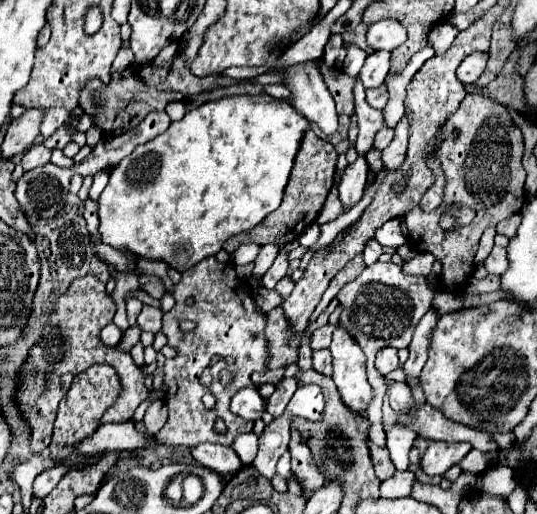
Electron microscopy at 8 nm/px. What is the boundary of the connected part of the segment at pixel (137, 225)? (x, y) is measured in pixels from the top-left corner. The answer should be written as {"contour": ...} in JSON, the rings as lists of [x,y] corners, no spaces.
{"contour":[[[237,95],[237,97],[223,97],[217,101],[209,101],[197,109],[191,109],[181,121],[173,121],[169,125],[169,129],[161,135],[157,135],[153,141],[137,145],[135,151],[131,155],[127,155],[125,159],[121,159],[121,163],[111,171],[111,179],[109,185],[105,187],[101,199],[99,199],[99,233],[101,233],[101,241],[105,245],[111,245],[119,251],[127,251],[135,257],[141,259],[151,259],[151,261],[163,261],[167,263],[171,269],[175,271],[187,271],[189,267],[197,265],[201,259],[217,255],[223,247],[223,243],[237,235],[237,233],[245,233],[251,231],[255,225],[259,225],[271,211],[275,211],[275,207],[279,207],[281,199],[283,199],[283,189],[287,185],[293,161],[295,161],[295,151],[299,151],[299,139],[303,137],[303,131],[309,129],[307,119],[303,119],[303,115],[299,115],[291,103],[287,99],[273,99],[271,95]]]}

